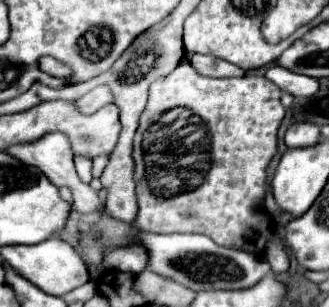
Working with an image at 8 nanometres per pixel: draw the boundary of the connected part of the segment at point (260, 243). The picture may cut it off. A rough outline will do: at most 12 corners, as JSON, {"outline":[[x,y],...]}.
{"outline":[[268,78],[156,80],[132,152],[154,234],[262,254]]}

